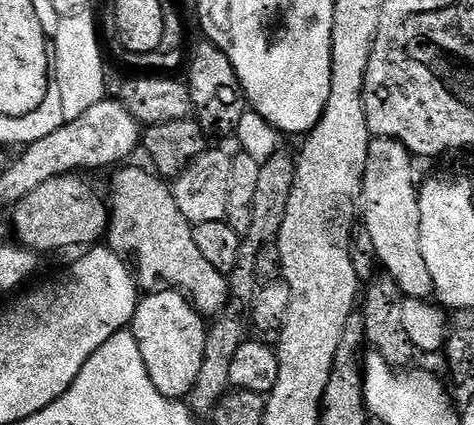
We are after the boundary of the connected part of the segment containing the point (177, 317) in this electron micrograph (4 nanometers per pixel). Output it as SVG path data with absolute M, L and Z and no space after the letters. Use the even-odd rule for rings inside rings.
M172 289L155 291L146 294L138 302L131 330L139 345L139 353L143 353L143 365L147 365L151 385L155 385L155 389L159 389L159 393L164 399L184 400L191 393L196 379L199 378L199 369L203 369L203 349L207 338L204 322L206 323L206 320L201 312L179 291Z

